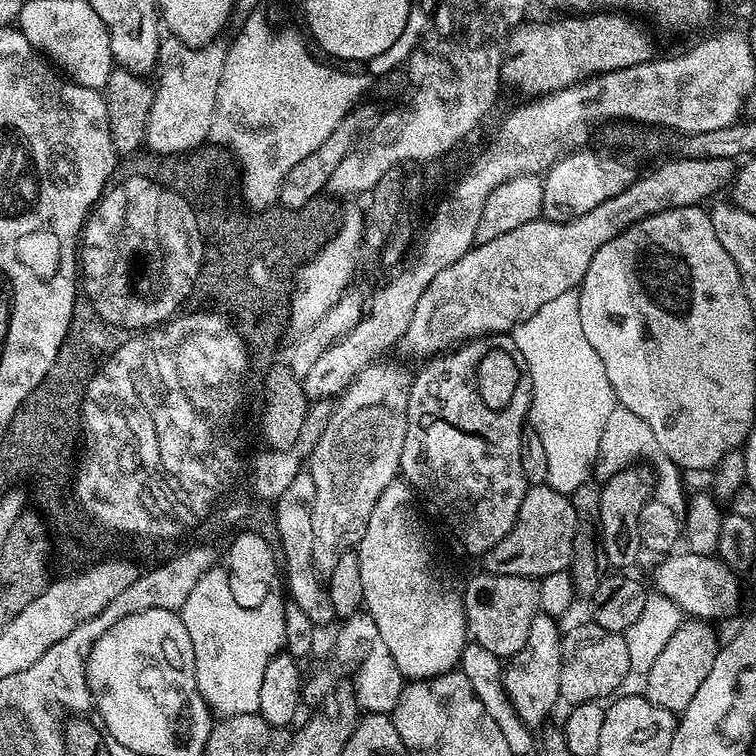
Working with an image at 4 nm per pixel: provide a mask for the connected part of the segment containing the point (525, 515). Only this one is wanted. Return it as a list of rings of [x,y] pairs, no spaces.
[[[547,482],[533,484],[522,498],[522,506],[510,534],[506,534],[506,538],[502,538],[502,542],[498,542],[482,558],[482,564],[492,574],[511,573],[513,576],[533,578],[543,578],[555,571],[571,569],[577,526],[578,518],[567,495],[552,489]]]

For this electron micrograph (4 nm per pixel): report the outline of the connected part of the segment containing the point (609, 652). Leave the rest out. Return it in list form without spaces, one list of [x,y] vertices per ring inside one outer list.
[[[594,622],[576,624],[563,633],[561,642],[561,688],[560,700],[565,705],[581,704],[591,700],[600,702],[621,691],[620,683],[629,679],[630,654],[619,632],[602,630]]]

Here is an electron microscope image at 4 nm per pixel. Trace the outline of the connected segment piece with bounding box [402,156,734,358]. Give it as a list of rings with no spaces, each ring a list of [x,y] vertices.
[[[680,156],[675,159],[658,165],[646,176],[641,175],[630,187],[622,190],[622,194],[606,198],[602,206],[594,206],[594,210],[572,220],[537,218],[518,226],[518,230],[510,230],[510,234],[501,234],[490,242],[476,244],[466,254],[462,254],[462,258],[458,258],[454,266],[446,266],[446,270],[442,270],[442,274],[438,274],[438,278],[434,278],[434,282],[426,286],[422,298],[418,298],[414,318],[410,318],[410,326],[402,341],[403,347],[408,347],[419,358],[431,358],[463,344],[465,340],[472,340],[475,336],[511,333],[517,324],[530,318],[546,302],[553,301],[566,291],[579,289],[594,254],[598,254],[598,250],[602,250],[602,246],[606,246],[610,238],[614,238],[619,232],[625,232],[631,224],[637,224],[650,214],[699,205],[704,202],[700,200],[706,199],[719,188],[727,189],[734,176],[733,161],[726,158],[703,160]]]

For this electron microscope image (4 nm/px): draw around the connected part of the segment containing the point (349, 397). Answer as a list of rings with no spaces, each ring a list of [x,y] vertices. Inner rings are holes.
[[[377,362],[366,366],[353,378],[352,384],[335,401],[330,418],[322,430],[322,438],[312,447],[310,471],[314,478],[314,506],[312,529],[314,530],[314,566],[321,577],[328,577],[342,554],[353,551],[366,534],[366,522],[370,522],[370,510],[374,502],[382,498],[386,486],[400,476],[402,442],[408,425],[408,387],[412,385],[410,372],[398,364]]]

